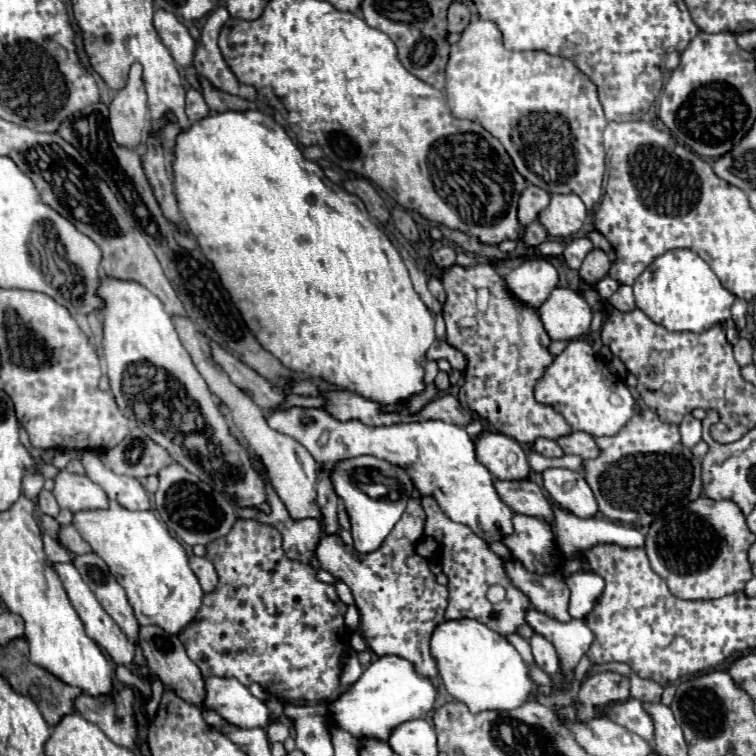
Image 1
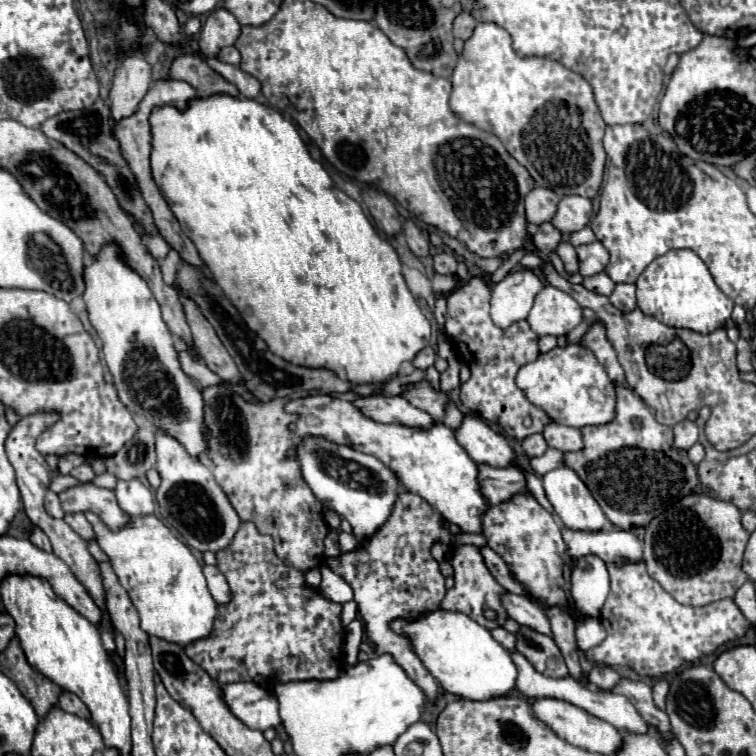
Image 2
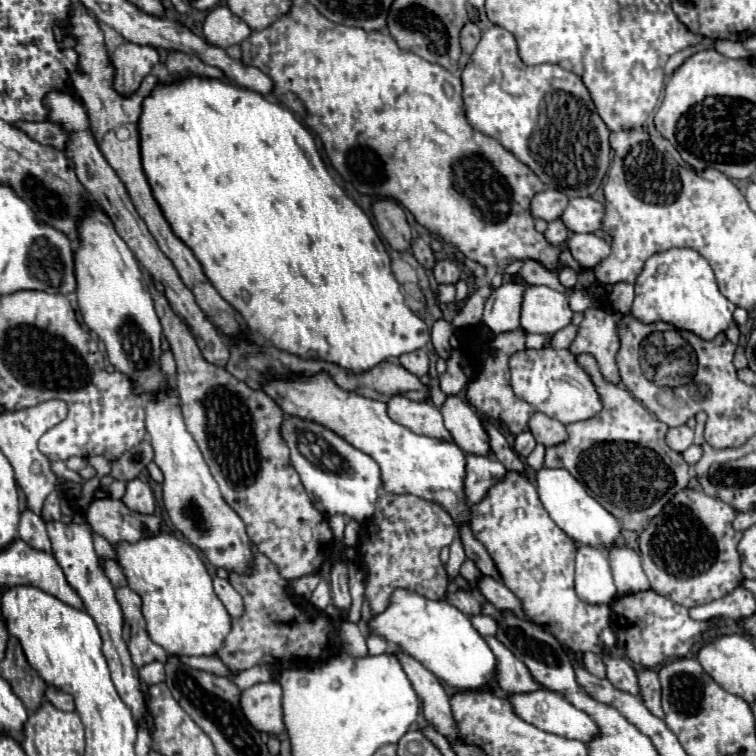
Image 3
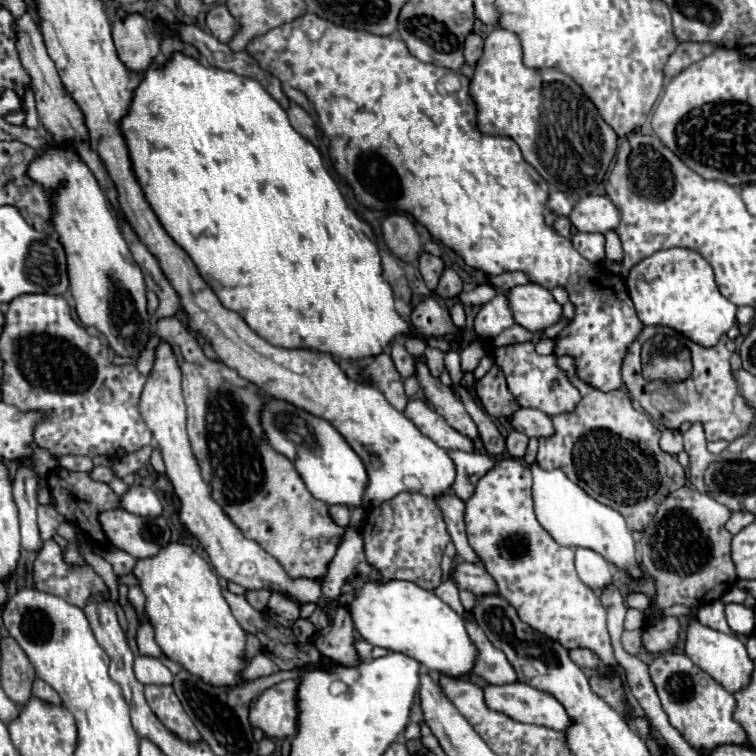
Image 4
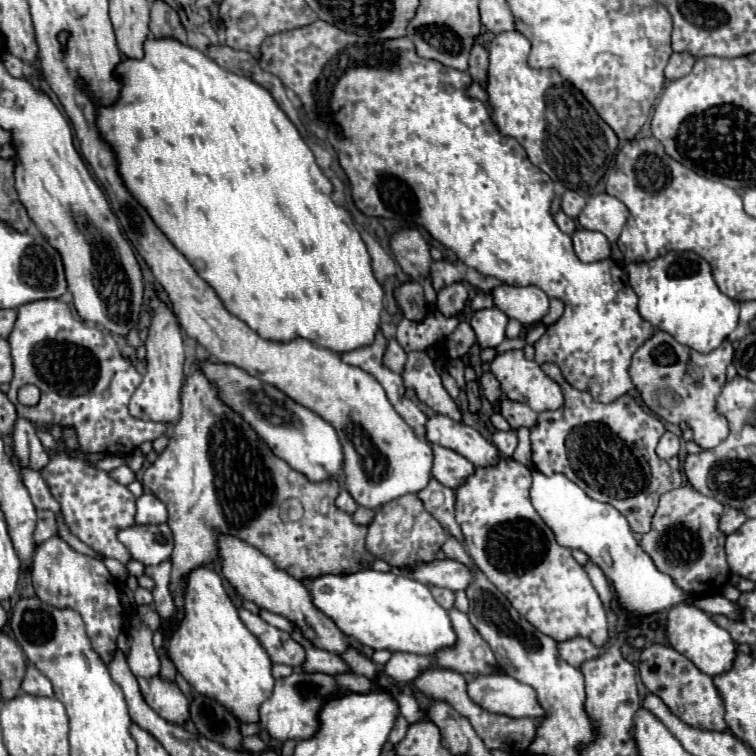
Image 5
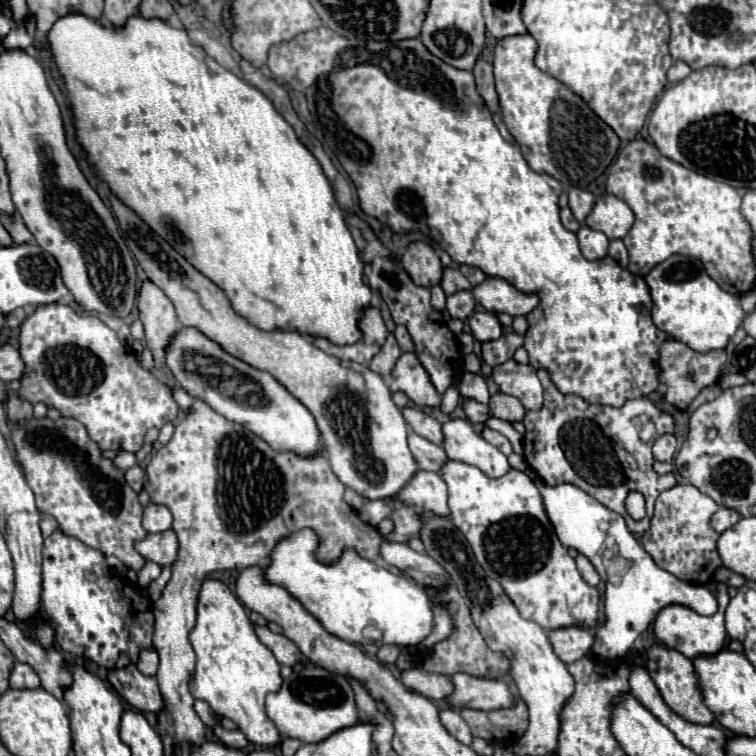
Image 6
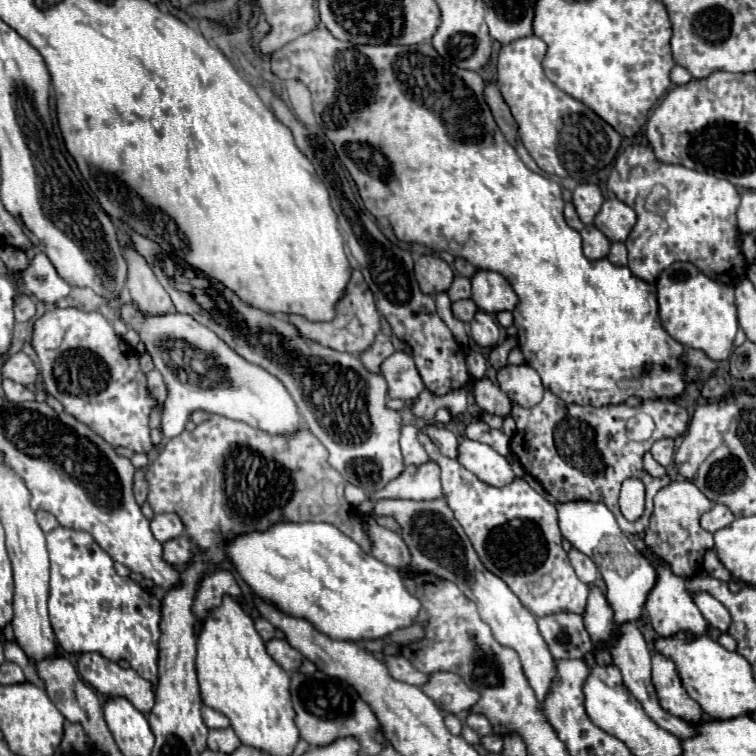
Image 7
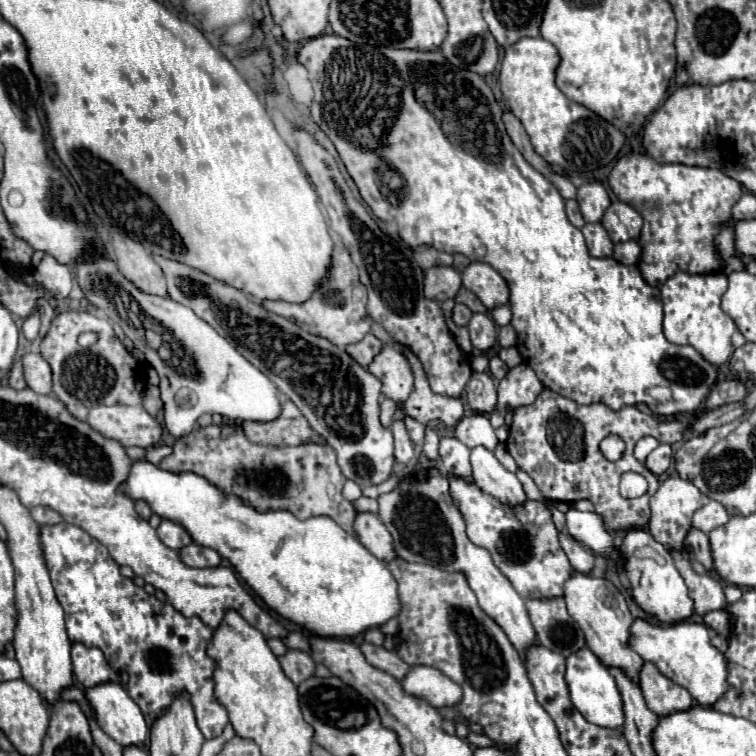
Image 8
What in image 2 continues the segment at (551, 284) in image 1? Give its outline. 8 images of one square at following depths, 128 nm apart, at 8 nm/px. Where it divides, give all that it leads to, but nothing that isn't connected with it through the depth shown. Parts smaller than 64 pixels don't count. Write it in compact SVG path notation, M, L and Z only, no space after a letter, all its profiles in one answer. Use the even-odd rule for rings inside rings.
M532 270L510 272L502 282L492 286L490 316L500 328L508 328L528 316L534 296L542 290L542 278Z

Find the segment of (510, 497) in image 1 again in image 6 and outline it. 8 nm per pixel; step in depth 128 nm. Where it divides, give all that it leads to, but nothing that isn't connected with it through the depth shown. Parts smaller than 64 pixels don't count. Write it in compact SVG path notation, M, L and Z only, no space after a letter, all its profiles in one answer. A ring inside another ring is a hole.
M414 432L408 434L408 448L410 448L410 452L412 452L420 470L438 472L448 458L446 452L440 446L432 444L430 440L424 440L422 436L416 436Z

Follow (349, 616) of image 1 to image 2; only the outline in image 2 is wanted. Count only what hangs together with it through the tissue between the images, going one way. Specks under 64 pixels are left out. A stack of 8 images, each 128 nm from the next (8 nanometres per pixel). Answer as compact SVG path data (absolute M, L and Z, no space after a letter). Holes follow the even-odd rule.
M350 601L342 605L341 621L344 627L348 626L357 616L358 608L355 601Z

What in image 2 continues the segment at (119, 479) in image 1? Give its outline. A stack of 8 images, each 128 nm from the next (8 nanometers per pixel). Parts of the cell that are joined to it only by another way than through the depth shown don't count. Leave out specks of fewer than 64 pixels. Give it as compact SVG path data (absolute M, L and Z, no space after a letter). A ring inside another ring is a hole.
M118 480L114 494L120 508L130 516L146 516L154 512L154 496L140 480Z

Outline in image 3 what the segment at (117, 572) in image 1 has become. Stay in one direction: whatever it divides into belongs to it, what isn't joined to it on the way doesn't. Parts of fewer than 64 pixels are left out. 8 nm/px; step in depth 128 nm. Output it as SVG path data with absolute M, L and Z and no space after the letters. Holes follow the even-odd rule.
M158 534L154 538L144 538L136 544L118 542L116 552L118 564L128 578L128 586L142 598L142 614L146 618L146 628L156 644L160 644L168 654L174 656L214 656L222 648L224 638L232 628L232 618L214 594L212 576L208 574L204 562L188 542L182 542L172 534Z

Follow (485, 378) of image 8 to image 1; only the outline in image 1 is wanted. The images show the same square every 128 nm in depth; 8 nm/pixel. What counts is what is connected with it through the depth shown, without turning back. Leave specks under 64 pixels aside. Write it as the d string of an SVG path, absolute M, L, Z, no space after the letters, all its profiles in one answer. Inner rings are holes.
M572 432L568 436L562 436L556 440L560 448L564 448L564 454L576 454L580 458L596 458L600 454L600 448L596 446L594 438L586 432Z

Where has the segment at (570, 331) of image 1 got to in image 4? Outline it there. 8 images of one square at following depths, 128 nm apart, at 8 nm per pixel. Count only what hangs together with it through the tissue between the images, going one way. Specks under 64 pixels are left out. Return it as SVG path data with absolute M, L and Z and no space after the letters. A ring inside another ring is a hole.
M538 284L510 288L506 296L514 320L530 332L542 332L562 316L562 306L554 300L552 292Z

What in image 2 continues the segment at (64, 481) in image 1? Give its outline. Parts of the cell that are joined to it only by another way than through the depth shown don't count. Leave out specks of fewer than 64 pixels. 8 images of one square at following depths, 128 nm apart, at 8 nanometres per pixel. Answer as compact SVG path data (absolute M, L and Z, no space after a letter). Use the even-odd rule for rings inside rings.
M80 484L74 488L68 488L66 492L60 492L62 510L66 514L74 512L94 512L112 532L118 532L130 522L130 516L118 506L116 496L112 490L98 488L94 484Z

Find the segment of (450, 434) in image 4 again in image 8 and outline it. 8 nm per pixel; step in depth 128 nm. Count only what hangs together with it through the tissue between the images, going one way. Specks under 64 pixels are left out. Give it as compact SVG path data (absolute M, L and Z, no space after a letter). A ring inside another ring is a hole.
M482 446L474 448L470 462L472 462L476 486L482 492L494 496L496 500L500 500L502 504L508 504L508 506L524 504L526 494L524 494L520 480L516 478L516 474L508 472L490 450L486 450Z

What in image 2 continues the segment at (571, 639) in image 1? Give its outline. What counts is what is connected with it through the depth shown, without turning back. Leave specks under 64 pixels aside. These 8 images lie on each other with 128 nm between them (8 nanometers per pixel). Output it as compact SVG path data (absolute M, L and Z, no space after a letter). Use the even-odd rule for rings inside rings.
M504 592L502 606L508 612L508 616L512 620L516 620L518 624L528 626L528 628L542 632L542 634L550 634L550 622L546 618L544 610L538 608L534 602L530 602L526 596ZM584 618L578 620L576 626L576 642L580 650L590 650L592 646L598 646L606 638L604 626L600 624L598 618Z

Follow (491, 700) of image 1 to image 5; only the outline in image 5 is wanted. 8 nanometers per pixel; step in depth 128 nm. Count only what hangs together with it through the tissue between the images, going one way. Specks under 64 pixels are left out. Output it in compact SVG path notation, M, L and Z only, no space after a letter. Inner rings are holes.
M368 568L354 574L340 572L302 578L302 584L308 588L312 604L322 610L344 636L354 638L374 650L434 656L436 650L456 642L448 612L432 598L426 584L420 584L408 576Z

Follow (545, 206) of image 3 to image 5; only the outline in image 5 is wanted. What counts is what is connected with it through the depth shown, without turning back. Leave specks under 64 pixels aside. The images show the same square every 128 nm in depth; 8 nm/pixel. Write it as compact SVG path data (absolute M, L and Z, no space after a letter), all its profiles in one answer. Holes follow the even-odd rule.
M568 190L568 192L564 192L564 196L562 196L562 210L564 210L570 218L578 218L578 214L584 210L584 204L586 204L584 196L580 196L580 194L574 192L574 190Z

